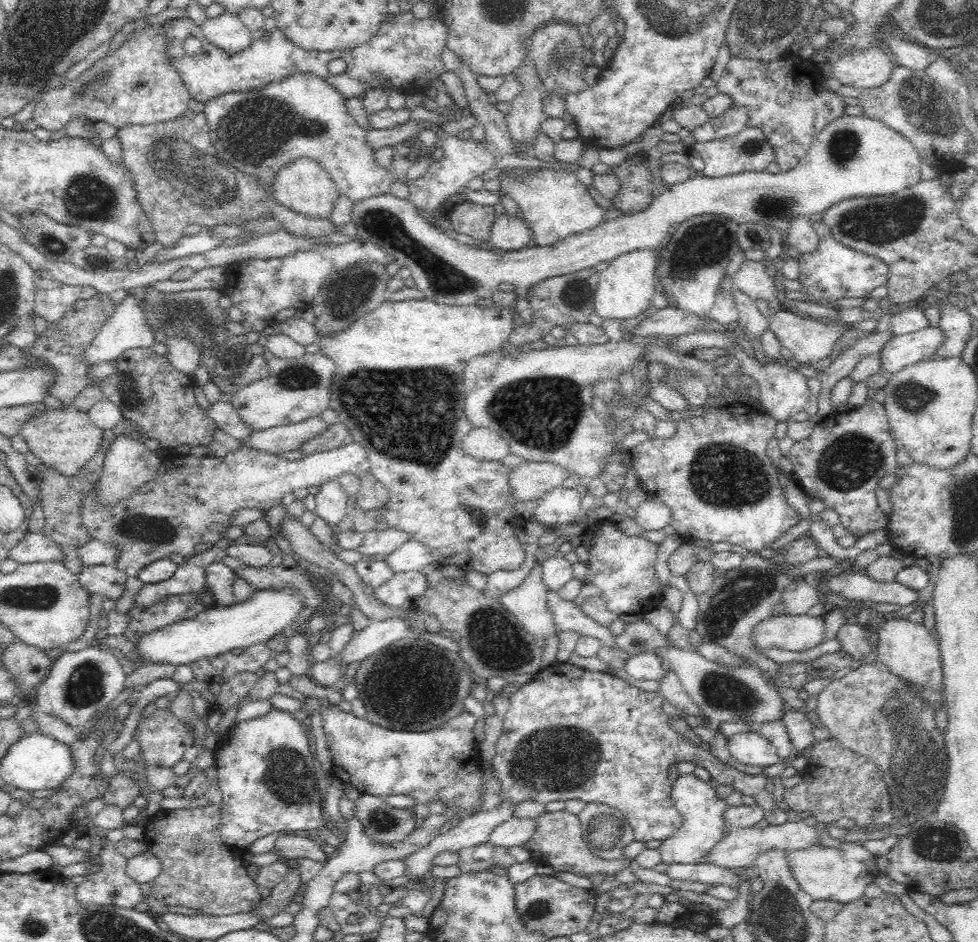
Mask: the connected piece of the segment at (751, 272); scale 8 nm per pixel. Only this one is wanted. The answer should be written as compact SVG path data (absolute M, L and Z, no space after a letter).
M745 261L740 269L731 276L732 287L735 290L748 295L750 299L770 300L774 296L780 296L776 290L774 279L766 272L763 262Z

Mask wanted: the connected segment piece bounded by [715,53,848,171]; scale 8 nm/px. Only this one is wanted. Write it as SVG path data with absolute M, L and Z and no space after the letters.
M783 54L774 60L760 60L746 56L731 56L724 72L715 85L719 93L730 98L732 107L746 109L746 124L744 127L759 128L764 139L770 143L775 154L775 161L780 170L792 170L807 155L808 149L816 136L831 122L846 115L846 101L839 93L829 91L824 87L819 66L809 59L800 58L799 54Z

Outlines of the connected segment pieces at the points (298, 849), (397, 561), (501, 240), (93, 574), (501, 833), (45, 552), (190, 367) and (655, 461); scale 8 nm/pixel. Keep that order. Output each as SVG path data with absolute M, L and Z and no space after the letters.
M296 835L280 836L275 840L275 849L287 858L309 858L322 864L325 864L332 852L332 850L323 848L308 838Z
M412 539L384 559L394 573L421 572L433 563L428 547Z
M498 216L490 232L491 248L499 253L518 252L532 244L531 229L520 218Z
M115 565L82 567L77 576L81 585L90 593L96 594L106 601L116 601L126 590L127 576Z
M512 818L509 822L494 829L489 842L496 846L512 848L512 846L524 846L537 831L538 823L534 819Z
M29 532L11 551L10 559L18 565L41 562L60 562L62 551L43 533Z
M180 334L172 336L168 338L165 344L167 345L165 357L181 373L191 375L201 364L199 345L190 342L186 336Z
M730 405L723 409L718 408L715 413L710 413L705 417L686 417L676 421L677 430L672 438L662 439L656 437L648 439L644 443L638 445L631 450L631 458L634 461L633 470L631 471L631 479L633 482L644 483L650 496L662 499L666 507L670 509L670 522L669 525L674 528L675 532L680 534L685 541L706 540L706 542L728 542L734 546L741 546L748 550L750 555L758 555L763 550L771 548L782 534L786 534L792 527L796 526L803 516L786 500L783 488L778 481L778 470L775 466L775 461L770 458L767 452L768 442L774 438L776 425L779 422L770 416L764 416L761 412L757 411L751 405Z

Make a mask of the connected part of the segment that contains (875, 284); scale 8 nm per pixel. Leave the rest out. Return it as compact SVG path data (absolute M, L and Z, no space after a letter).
M824 223L817 224L816 230L819 237L816 251L796 255L800 272L797 280L801 284L798 294L804 295L804 298L800 299L840 311L842 306L837 304L838 301L845 298L866 299L875 288L886 286L890 272L886 263L844 246Z

